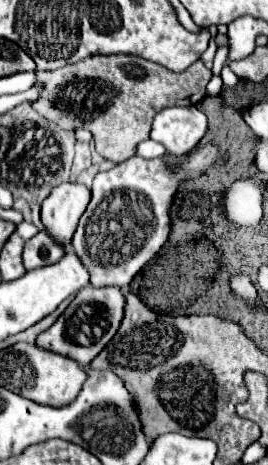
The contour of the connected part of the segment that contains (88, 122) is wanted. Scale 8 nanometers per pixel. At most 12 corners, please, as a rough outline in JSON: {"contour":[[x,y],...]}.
{"contour":[[96,54],[38,72],[34,108],[124,162],[168,106],[206,96],[200,60],[172,72]]}

